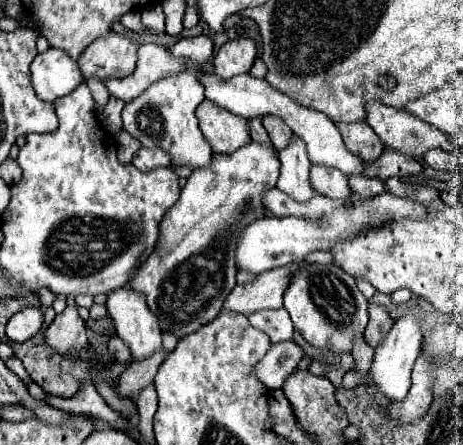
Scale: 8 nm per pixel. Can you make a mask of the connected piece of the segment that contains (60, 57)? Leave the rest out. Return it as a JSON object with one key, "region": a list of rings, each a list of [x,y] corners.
{"region":[[[49,47],[45,53],[39,53],[31,63],[31,83],[35,87],[37,97],[43,101],[55,101],[63,95],[69,95],[73,89],[81,85],[81,81],[83,81],[83,75],[77,61],[73,61],[63,49]]]}

